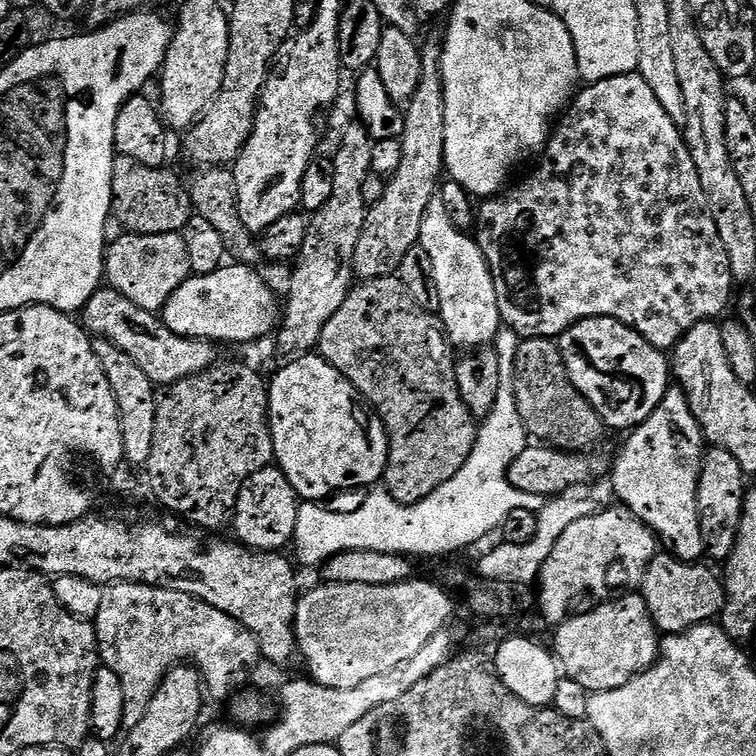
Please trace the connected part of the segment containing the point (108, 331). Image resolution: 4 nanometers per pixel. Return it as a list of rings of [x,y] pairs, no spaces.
[[[107,286],[94,293],[83,308],[82,323],[93,337],[111,340],[116,348],[130,354],[130,358],[134,358],[134,362],[146,370],[146,378],[150,378],[157,386],[167,386],[182,378],[190,378],[218,360],[217,345],[213,341],[191,340],[174,334],[174,330],[167,328],[157,313],[142,310],[142,306],[134,306],[134,302]]]

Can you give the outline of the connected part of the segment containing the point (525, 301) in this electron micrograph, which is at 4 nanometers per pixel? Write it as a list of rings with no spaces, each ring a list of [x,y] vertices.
[[[639,71],[597,80],[581,87],[559,117],[539,160],[540,165],[533,170],[532,176],[526,177],[521,184],[513,183],[499,194],[487,197],[481,203],[484,205],[479,205],[474,225],[474,239],[479,244],[494,278],[501,321],[513,332],[535,334],[540,338],[558,338],[579,320],[609,316],[642,334],[646,342],[650,342],[650,346],[671,350],[698,322],[716,320],[727,313],[724,311],[732,300],[732,288],[734,289],[730,258],[726,258],[726,249],[722,247],[718,226],[714,226],[714,214],[710,214],[706,194],[702,194],[702,182],[698,182],[694,158],[690,158],[690,150],[684,140],[681,125],[676,124],[670,114],[666,114],[662,102],[658,102],[654,90],[650,90],[650,85],[640,77]]]

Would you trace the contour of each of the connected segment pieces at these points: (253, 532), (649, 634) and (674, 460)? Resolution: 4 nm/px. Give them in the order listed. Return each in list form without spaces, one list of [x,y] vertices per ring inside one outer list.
[[[279,466],[258,470],[258,474],[246,478],[238,494],[234,517],[235,539],[245,548],[257,552],[280,552],[284,547],[287,549],[292,542],[301,503],[294,486],[290,486],[286,474]]]
[[[643,595],[620,596],[609,604],[600,604],[581,616],[555,625],[554,655],[569,680],[578,682],[588,693],[609,692],[626,686],[635,676],[652,667],[660,656],[656,623],[652,620]]]
[[[678,386],[669,387],[668,393],[662,398],[662,402],[658,402],[658,406],[654,410],[654,414],[650,414],[650,418],[646,418],[646,422],[642,422],[637,428],[631,429],[627,433],[628,441],[620,448],[620,453],[616,456],[616,465],[612,468],[612,488],[616,491],[616,496],[623,507],[628,508],[642,523],[648,527],[656,535],[657,541],[661,545],[664,544],[671,555],[677,556],[679,560],[685,560],[687,564],[694,564],[705,559],[704,543],[702,542],[702,526],[700,525],[700,515],[698,514],[698,482],[700,481],[700,471],[704,462],[704,453],[706,451],[706,441],[700,424],[694,418],[694,414],[688,405],[686,394]]]

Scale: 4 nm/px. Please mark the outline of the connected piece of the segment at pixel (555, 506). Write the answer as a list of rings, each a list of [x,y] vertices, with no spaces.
[[[561,494],[549,498],[546,506],[542,506],[542,510],[536,513],[538,534],[534,534],[534,538],[522,546],[497,543],[497,548],[490,549],[481,558],[479,575],[486,579],[504,579],[531,585],[537,579],[540,567],[546,562],[546,558],[550,558],[550,550],[554,550],[554,546],[558,546],[558,538],[562,538],[562,533],[573,522],[578,522],[578,518],[593,516],[598,511],[598,504],[595,504],[594,501],[587,500],[584,496],[572,495],[576,494]]]

